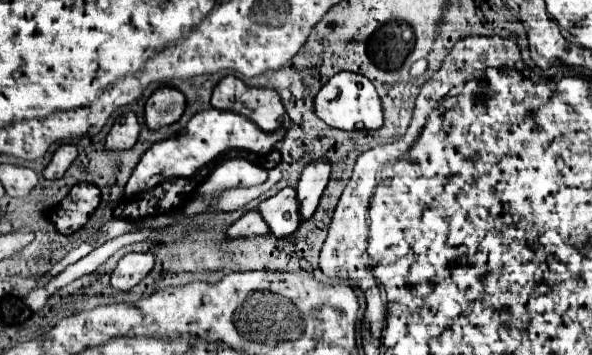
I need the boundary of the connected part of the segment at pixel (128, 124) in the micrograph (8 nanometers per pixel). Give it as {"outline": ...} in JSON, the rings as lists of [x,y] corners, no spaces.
{"outline":[[[133,111],[117,117],[117,121],[113,123],[107,141],[105,141],[105,149],[131,149],[135,145],[139,137],[139,121],[135,117]]]}

